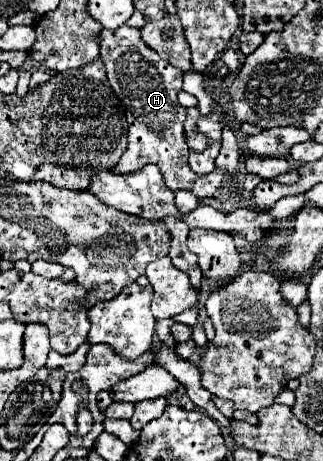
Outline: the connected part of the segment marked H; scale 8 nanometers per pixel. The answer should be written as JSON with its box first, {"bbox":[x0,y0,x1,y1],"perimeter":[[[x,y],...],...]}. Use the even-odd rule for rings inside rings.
{"bbox":[99,26,225,198],"perimeter":[[[121,26],[117,30],[101,30],[99,46],[109,84],[119,96],[129,122],[129,148],[115,166],[115,172],[131,174],[147,164],[155,164],[171,192],[189,190],[197,198],[211,198],[223,186],[225,172],[219,172],[217,168],[207,176],[195,176],[195,172],[189,170],[189,148],[183,140],[183,106],[177,102],[177,94],[183,88],[183,72],[147,48],[139,36],[139,28]]]}

